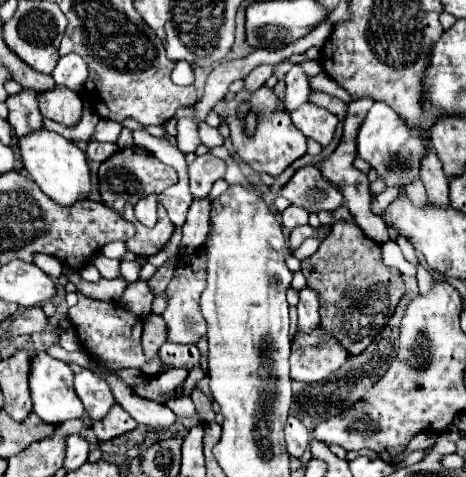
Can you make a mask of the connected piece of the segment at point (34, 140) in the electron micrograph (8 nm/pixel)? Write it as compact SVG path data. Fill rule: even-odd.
M44 128L36 134L20 138L18 146L20 146L20 156L26 164L30 178L56 204L72 206L72 204L88 198L88 194L92 190L92 186L90 186L90 166L88 166L86 154L74 142L70 142L70 140L62 138L60 134Z

